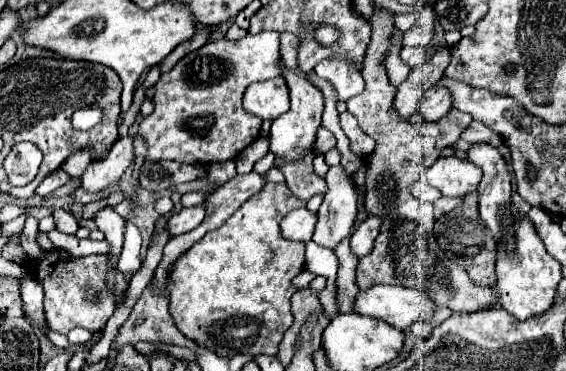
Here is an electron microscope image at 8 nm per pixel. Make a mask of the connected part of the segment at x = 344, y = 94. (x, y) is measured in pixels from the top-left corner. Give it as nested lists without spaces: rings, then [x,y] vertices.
[[[324,60],[314,68],[318,78],[324,78],[336,90],[338,100],[348,100],[360,90],[364,90],[364,80],[358,70],[352,70],[352,64],[340,60]]]

